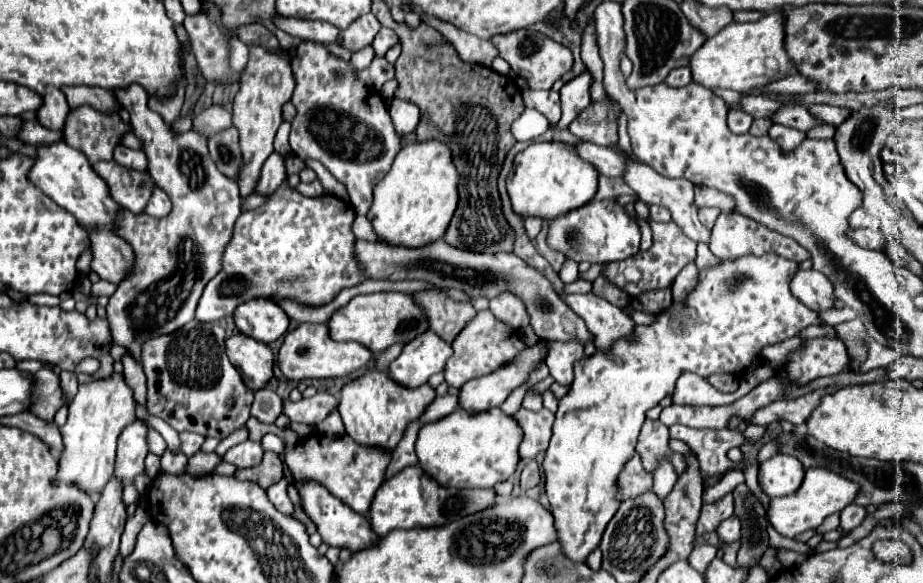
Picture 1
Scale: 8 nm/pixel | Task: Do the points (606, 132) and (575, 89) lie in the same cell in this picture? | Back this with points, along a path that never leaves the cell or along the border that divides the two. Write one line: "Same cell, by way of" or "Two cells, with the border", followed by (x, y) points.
Two cells, with the border (568, 129), (570, 127), (570, 124), (581, 114), (581, 111), (584, 111), (591, 103)

